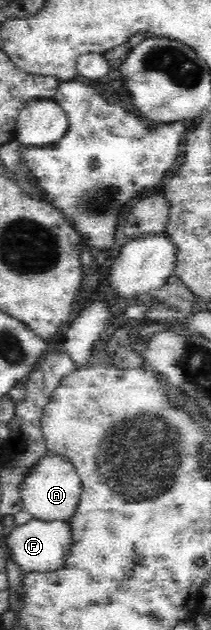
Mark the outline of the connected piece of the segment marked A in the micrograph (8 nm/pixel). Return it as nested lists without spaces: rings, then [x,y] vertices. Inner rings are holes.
[[[45,455],[42,461],[32,467],[29,474],[21,483],[23,509],[31,513],[39,521],[71,521],[81,501],[82,483],[78,472],[71,462],[59,455]]]

